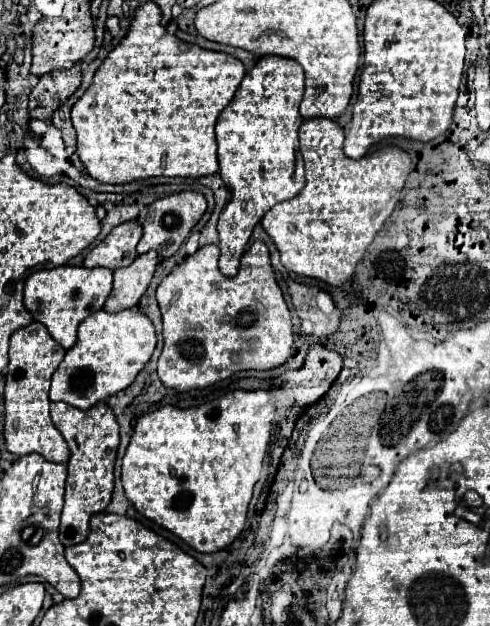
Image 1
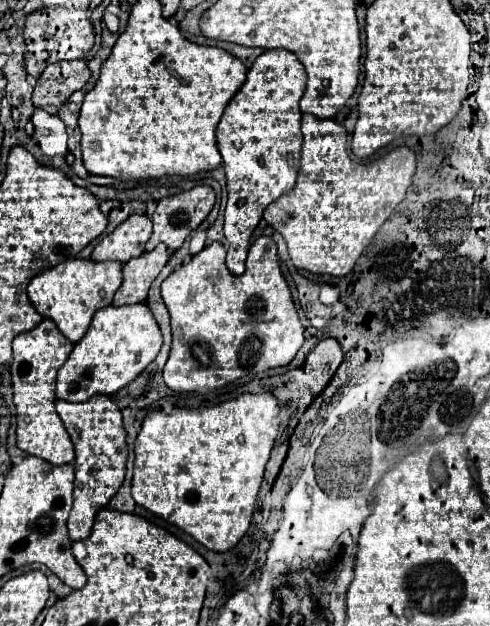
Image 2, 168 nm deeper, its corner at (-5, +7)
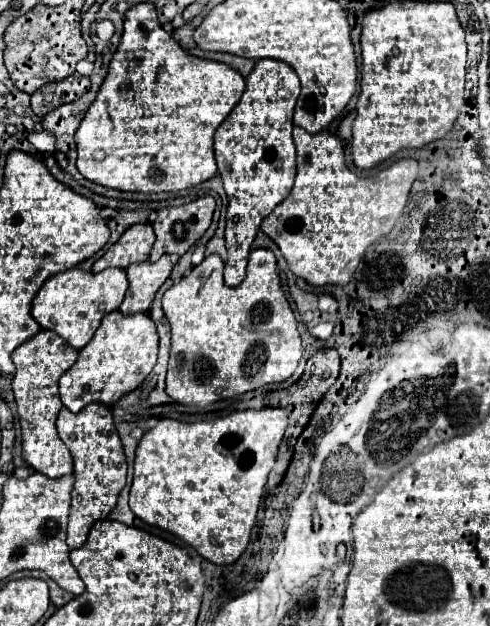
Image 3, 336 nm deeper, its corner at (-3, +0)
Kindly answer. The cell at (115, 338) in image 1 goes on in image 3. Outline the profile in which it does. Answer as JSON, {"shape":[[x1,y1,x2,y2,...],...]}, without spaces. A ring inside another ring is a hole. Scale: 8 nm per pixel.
{"shape":[[113,311,103,317,93,339,79,351,79,359,59,379,59,395,71,413,79,413,89,403,113,405,129,391,137,389,157,363,157,331,147,313,123,315]]}

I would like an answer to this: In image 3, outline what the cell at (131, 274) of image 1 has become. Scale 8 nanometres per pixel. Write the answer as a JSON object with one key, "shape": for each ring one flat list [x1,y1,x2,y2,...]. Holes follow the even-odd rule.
{"shape":[[163,255,159,261,151,263,133,263,129,265,127,279,129,279,129,289,125,293,125,299,119,307,123,315,131,313,147,313,151,309,151,301,155,297,155,291,165,283,173,269,173,259,169,255]]}

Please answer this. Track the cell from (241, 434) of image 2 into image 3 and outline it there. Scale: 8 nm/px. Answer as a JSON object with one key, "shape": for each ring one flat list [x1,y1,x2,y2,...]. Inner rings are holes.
{"shape":[[263,407,235,411,227,417,199,423,181,423,161,419,149,429,137,445,135,477,131,485,131,511,149,525,157,525,185,543,215,565,229,565,245,551,255,525,259,501,267,475,275,465,279,443,287,429,287,411,281,407]]}

